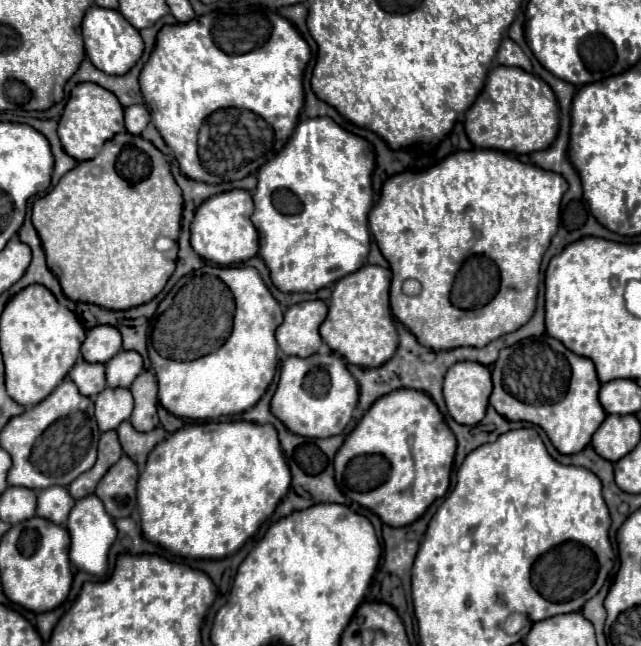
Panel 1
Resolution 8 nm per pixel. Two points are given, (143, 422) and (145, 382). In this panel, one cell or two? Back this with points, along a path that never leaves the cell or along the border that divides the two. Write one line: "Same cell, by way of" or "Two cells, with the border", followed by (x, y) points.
Same cell, by way of (146, 403)

